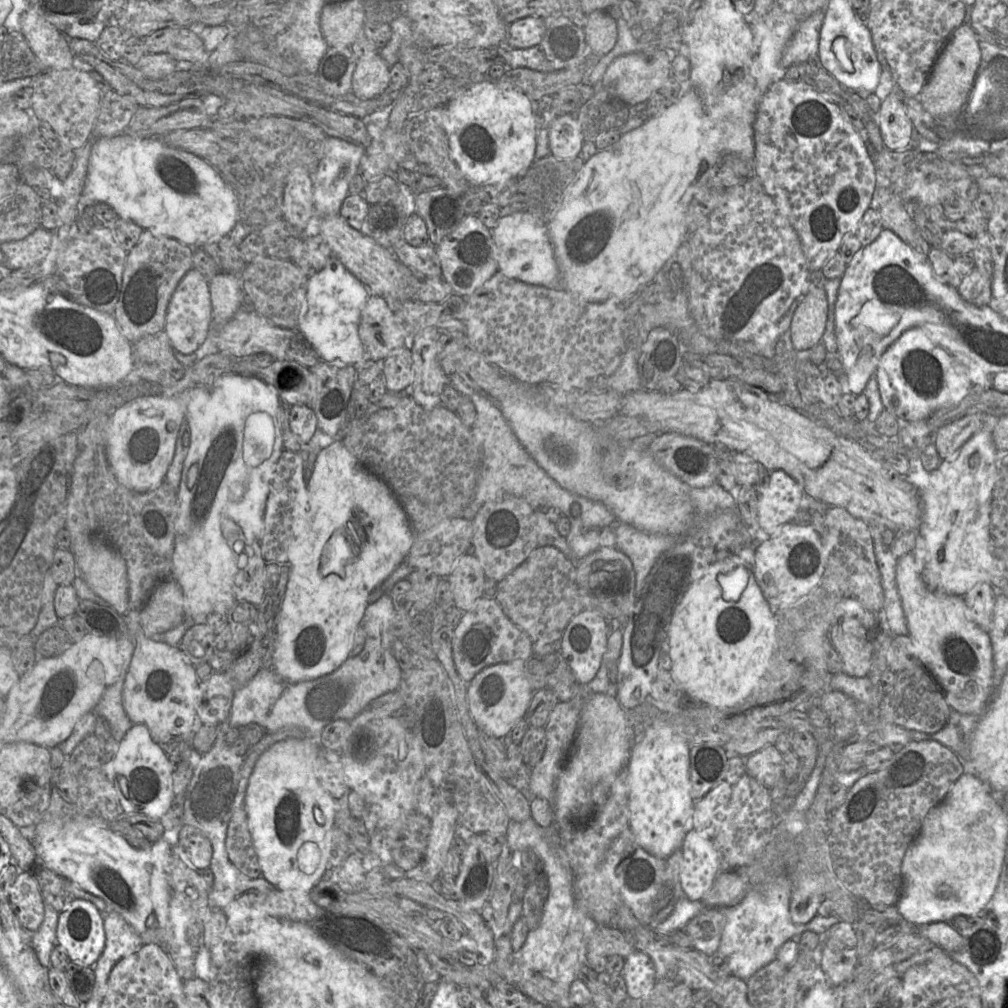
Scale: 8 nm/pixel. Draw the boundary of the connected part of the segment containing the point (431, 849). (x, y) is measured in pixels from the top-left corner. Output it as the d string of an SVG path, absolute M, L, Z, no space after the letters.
M442 802L431 819L431 829L422 862L412 871L404 871L406 878L414 877L432 884L442 873L448 850L453 845L457 826L457 811L450 802Z

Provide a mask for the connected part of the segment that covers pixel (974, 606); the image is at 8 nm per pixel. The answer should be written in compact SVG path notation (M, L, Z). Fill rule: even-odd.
M981 582L963 596L968 618L987 633L992 629L996 595L996 589L989 583Z

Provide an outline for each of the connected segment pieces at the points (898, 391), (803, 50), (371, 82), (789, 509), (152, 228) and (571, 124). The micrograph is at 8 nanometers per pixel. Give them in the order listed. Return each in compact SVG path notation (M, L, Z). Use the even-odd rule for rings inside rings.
M919 328L906 330L880 358L875 377L884 408L899 421L927 419L935 411L958 405L973 387L965 368L949 357L944 348L931 345Z
M825 9L816 11L800 21L782 54L782 69L818 58L819 37L824 17Z
M379 52L358 58L352 77L351 93L361 100L380 96L389 86L389 69Z
M781 469L771 471L766 488L758 496L758 525L768 535L793 521L803 497L802 488L790 475Z
M128 133L93 140L88 174L78 202L78 218L82 218L85 208L99 202L113 207L119 218L133 221L156 236L177 239L193 249L229 235L239 222L238 195L212 164L167 144L162 138L141 138Z
M575 114L557 115L548 128L550 154L560 160L579 156L584 137Z

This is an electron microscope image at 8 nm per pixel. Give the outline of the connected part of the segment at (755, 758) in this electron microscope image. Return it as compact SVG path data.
M768 745L746 758L746 773L768 789L781 781L783 771L783 754L774 745Z

